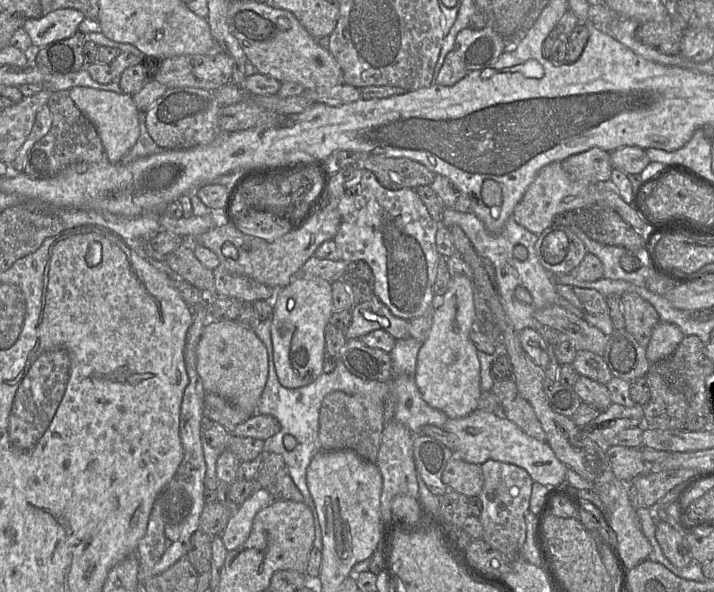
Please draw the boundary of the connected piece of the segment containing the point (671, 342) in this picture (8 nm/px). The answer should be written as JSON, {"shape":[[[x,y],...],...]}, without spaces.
{"shape":[[[660,321],[654,327],[646,347],[646,357],[650,364],[669,357],[683,338],[684,334],[678,326]]]}

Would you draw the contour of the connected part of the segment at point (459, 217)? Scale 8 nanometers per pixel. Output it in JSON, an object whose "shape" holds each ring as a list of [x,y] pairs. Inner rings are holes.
{"shape":[[[445,207],[440,225],[447,228],[453,225],[459,226],[473,244],[478,255],[492,263],[495,270],[495,287],[501,304],[516,331],[519,332],[525,328],[535,330],[541,328],[542,324],[535,319],[535,311],[552,305],[560,306],[575,316],[584,318],[584,314],[580,309],[556,292],[553,282],[554,274],[545,269],[539,262],[535,248],[538,236],[518,224],[513,217],[506,221],[499,233],[492,234],[486,230],[483,222],[474,213],[462,213],[452,207]],[[516,245],[526,247],[528,256],[525,260],[521,261],[514,257],[513,249]],[[518,286],[522,286],[529,291],[533,299],[532,304],[524,304],[514,297],[514,290]]]}

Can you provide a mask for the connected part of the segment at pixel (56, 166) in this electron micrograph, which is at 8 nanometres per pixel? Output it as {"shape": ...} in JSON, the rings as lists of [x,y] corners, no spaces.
{"shape":[[[68,90],[52,92],[47,106],[52,114],[52,126],[49,132],[28,151],[23,169],[25,175],[35,179],[48,179],[72,164],[108,162],[96,128],[77,108]]]}

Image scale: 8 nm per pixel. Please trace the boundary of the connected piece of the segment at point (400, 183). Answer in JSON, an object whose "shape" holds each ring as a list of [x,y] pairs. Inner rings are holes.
{"shape":[[[369,155],[362,159],[360,168],[374,173],[380,184],[389,190],[431,185],[435,177],[435,174],[421,163],[404,157]]]}

